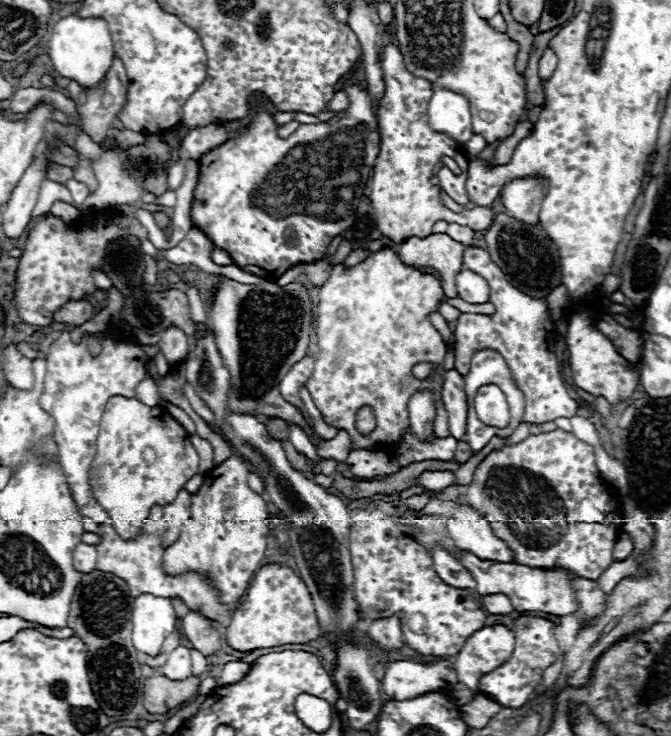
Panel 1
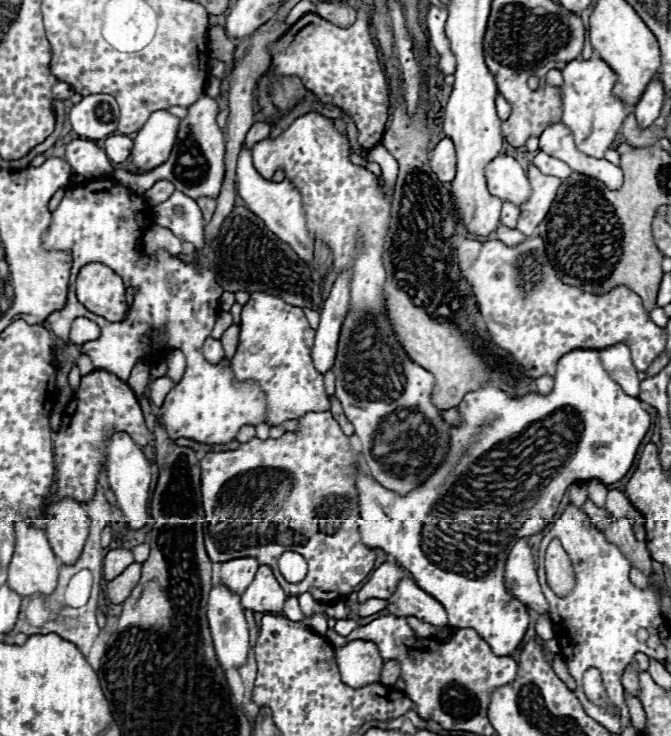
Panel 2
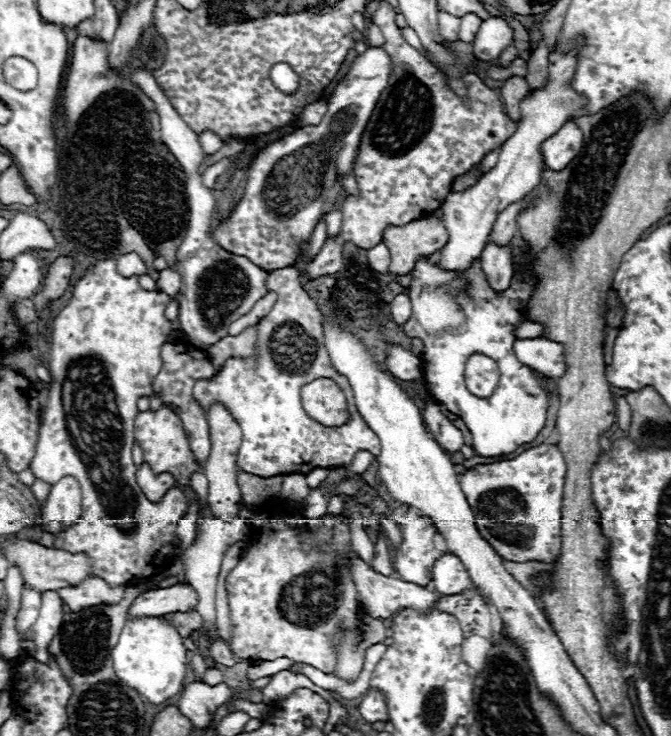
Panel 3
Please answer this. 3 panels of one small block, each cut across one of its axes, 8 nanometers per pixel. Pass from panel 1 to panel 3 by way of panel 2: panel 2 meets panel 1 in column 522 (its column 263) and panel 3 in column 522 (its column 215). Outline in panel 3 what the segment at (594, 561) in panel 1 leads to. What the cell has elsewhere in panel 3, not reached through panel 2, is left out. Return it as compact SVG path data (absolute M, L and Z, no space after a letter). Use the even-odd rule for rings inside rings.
M540 444L518 454L512 460L502 460L494 464L478 464L468 472L458 476L460 488L474 514L476 528L480 536L494 548L498 556L512 562L544 560L552 562L560 554L560 510L562 510L562 490L564 490L566 462L556 446Z

